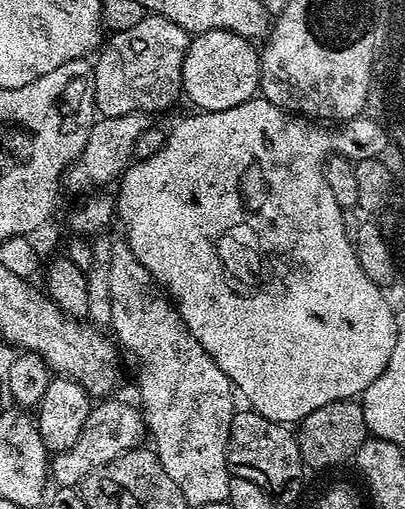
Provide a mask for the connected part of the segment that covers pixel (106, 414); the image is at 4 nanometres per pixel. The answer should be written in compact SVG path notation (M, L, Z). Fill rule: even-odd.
M107 398L96 403L85 420L81 435L69 450L56 453L51 460L49 470L52 479L60 487L76 487L80 485L93 470L107 465L113 458L138 447L146 435L146 423L138 407L133 408L119 400Z

